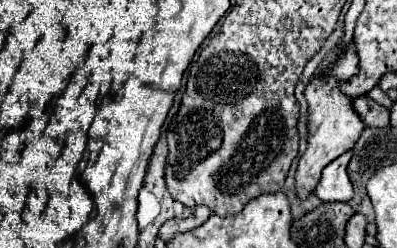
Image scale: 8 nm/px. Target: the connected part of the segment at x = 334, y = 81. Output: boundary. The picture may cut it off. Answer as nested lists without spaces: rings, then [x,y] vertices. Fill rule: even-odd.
[[[351,40],[347,48],[343,50],[343,54],[325,70],[325,74],[321,78],[313,78],[309,86],[305,88],[305,98],[309,102],[309,142],[307,142],[305,154],[299,160],[299,168],[295,174],[299,198],[307,198],[309,192],[315,190],[315,186],[321,180],[323,168],[335,158],[339,158],[343,152],[353,148],[365,128],[363,120],[351,106],[353,96],[341,94],[341,88],[339,88],[341,82],[353,78],[357,72],[359,72],[359,56],[355,50],[355,42]]]

